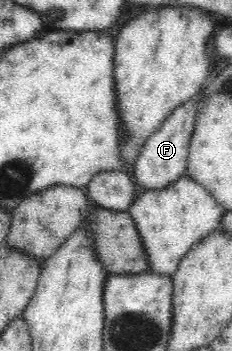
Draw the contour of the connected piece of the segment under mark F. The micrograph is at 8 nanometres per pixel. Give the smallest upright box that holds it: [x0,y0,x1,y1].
[132,92,201,191]

